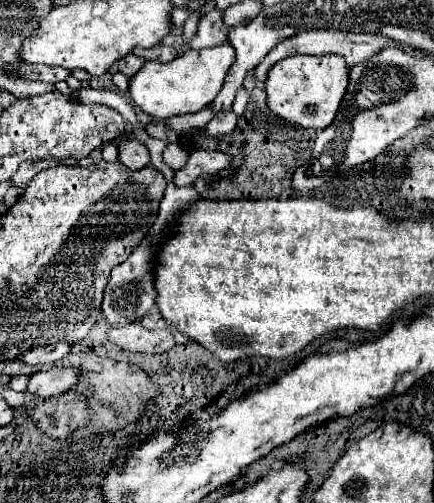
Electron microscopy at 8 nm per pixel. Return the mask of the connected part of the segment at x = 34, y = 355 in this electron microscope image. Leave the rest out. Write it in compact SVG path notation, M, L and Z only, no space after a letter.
M56 343L56 345L46 345L46 347L36 347L30 349L20 357L20 361L28 365L54 365L62 357L70 353L70 343Z

